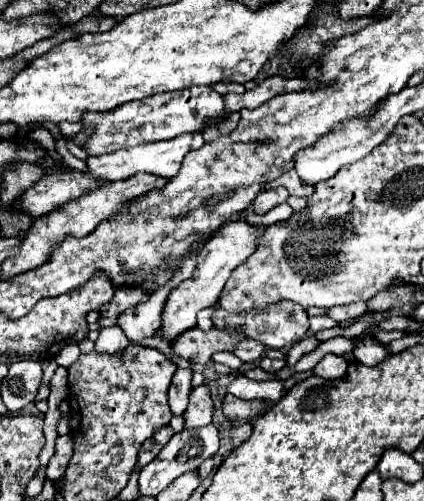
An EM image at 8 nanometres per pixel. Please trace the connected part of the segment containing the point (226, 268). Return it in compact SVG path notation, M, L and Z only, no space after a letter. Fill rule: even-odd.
M244 220L226 222L220 228L220 232L216 232L212 236L212 240L208 240L204 244L204 248L200 250L198 266L196 266L192 278L182 282L180 286L176 286L168 294L168 300L166 300L166 306L164 306L164 312L162 312L162 326L158 328L154 338L160 338L164 342L172 342L172 340L176 340L176 336L182 336L188 328L194 328L196 326L196 314L218 302L218 296L220 296L226 280L230 278L232 270L238 264L242 264L254 252L258 234L260 234L260 226L252 226Z

